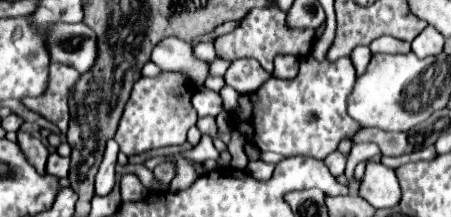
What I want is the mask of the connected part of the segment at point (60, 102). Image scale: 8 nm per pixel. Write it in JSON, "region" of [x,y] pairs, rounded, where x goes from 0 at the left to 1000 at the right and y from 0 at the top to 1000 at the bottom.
{"region":[[[111,295],[106,313],[106,424],[84,452],[49,461],[53,488],[84,516],[102,553],[120,562],[137,618],[151,599],[151,442],[160,424],[160,396],[173,369],[173,332],[146,295]]]}

